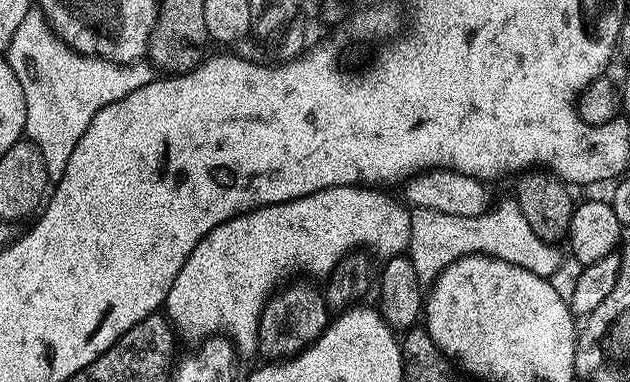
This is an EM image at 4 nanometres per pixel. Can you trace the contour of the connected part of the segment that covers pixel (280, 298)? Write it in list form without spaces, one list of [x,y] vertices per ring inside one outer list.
[[[292,283],[272,291],[258,321],[257,352],[268,361],[291,358],[304,348],[311,346],[330,322],[330,308],[325,302],[321,288],[312,283]]]

